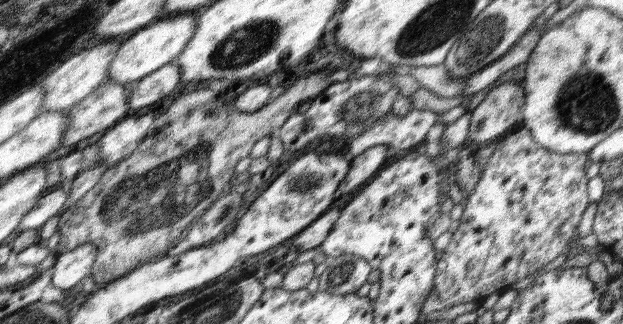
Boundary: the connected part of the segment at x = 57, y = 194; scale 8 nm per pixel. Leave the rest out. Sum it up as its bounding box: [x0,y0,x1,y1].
[18,184,70,235]

